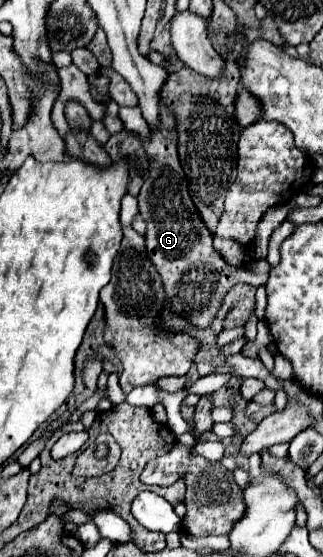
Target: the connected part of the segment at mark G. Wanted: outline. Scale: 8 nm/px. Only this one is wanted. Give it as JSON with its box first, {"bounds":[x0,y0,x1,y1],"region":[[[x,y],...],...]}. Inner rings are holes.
{"bounds":[139,103,271,329],"region":[[[163,103],[161,119],[163,123],[159,131],[153,133],[151,143],[143,143],[151,161],[151,175],[139,193],[141,217],[147,223],[145,247],[149,261],[157,267],[161,275],[163,289],[169,301],[169,311],[181,315],[199,329],[207,329],[213,323],[227,291],[241,281],[255,287],[265,285],[271,265],[265,259],[255,259],[233,267],[219,255],[219,251],[215,251],[213,233],[209,231],[191,201],[187,179],[177,157],[175,119],[171,119],[171,111],[167,111]]]}

